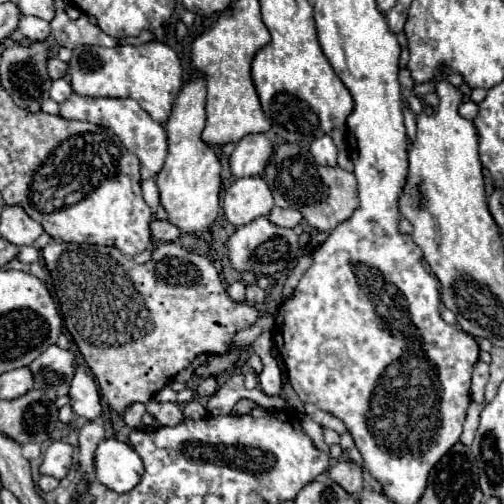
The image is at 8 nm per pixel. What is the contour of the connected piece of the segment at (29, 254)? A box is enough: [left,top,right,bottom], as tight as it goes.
[17,246,39,264]

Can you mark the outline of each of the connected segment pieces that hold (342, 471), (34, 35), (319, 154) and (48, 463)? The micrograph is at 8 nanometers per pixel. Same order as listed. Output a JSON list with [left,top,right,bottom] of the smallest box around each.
[[329,460,363,496],[19,16,51,40],[311,136,337,166],[41,440,75,478]]

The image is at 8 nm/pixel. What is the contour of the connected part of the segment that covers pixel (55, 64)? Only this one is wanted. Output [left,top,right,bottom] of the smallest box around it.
[49,56,69,80]

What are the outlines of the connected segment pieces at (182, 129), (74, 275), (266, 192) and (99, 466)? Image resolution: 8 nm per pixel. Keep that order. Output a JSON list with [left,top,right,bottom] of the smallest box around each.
[[157,70,221,234],[43,242,259,412],[223,176,275,226],[95,438,143,492]]

